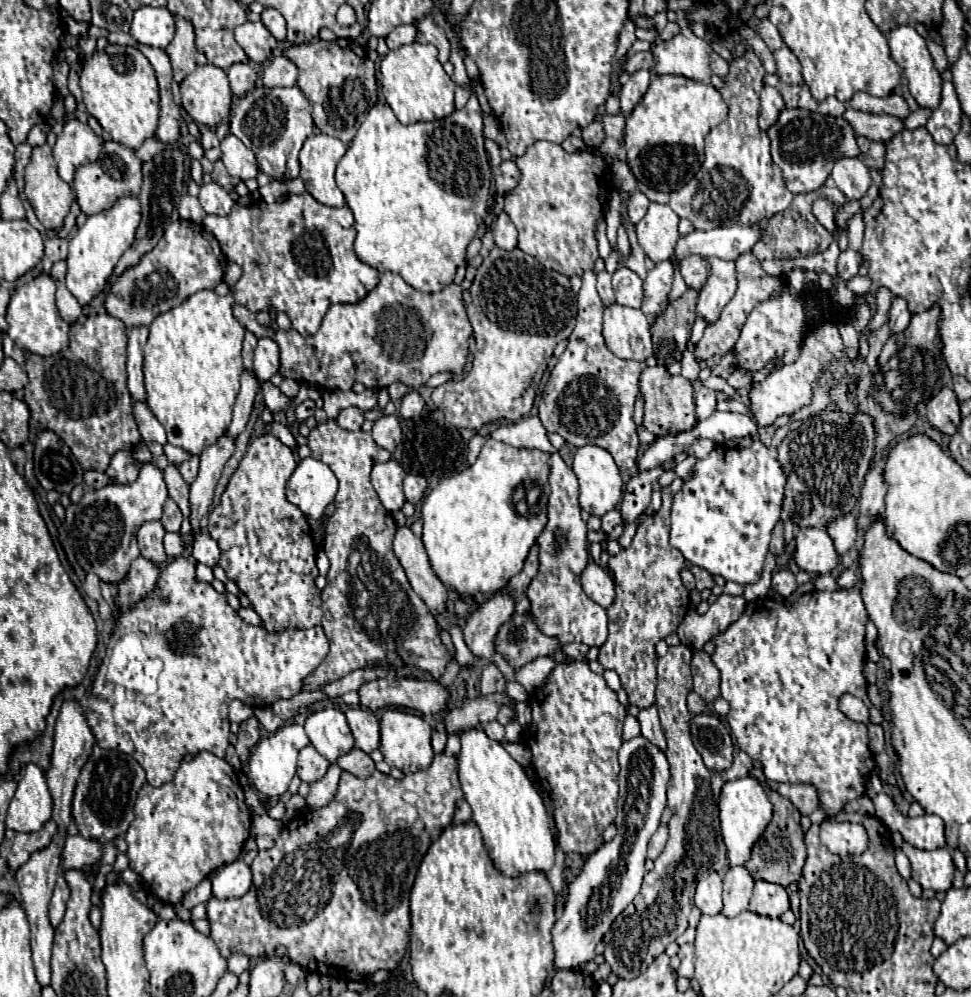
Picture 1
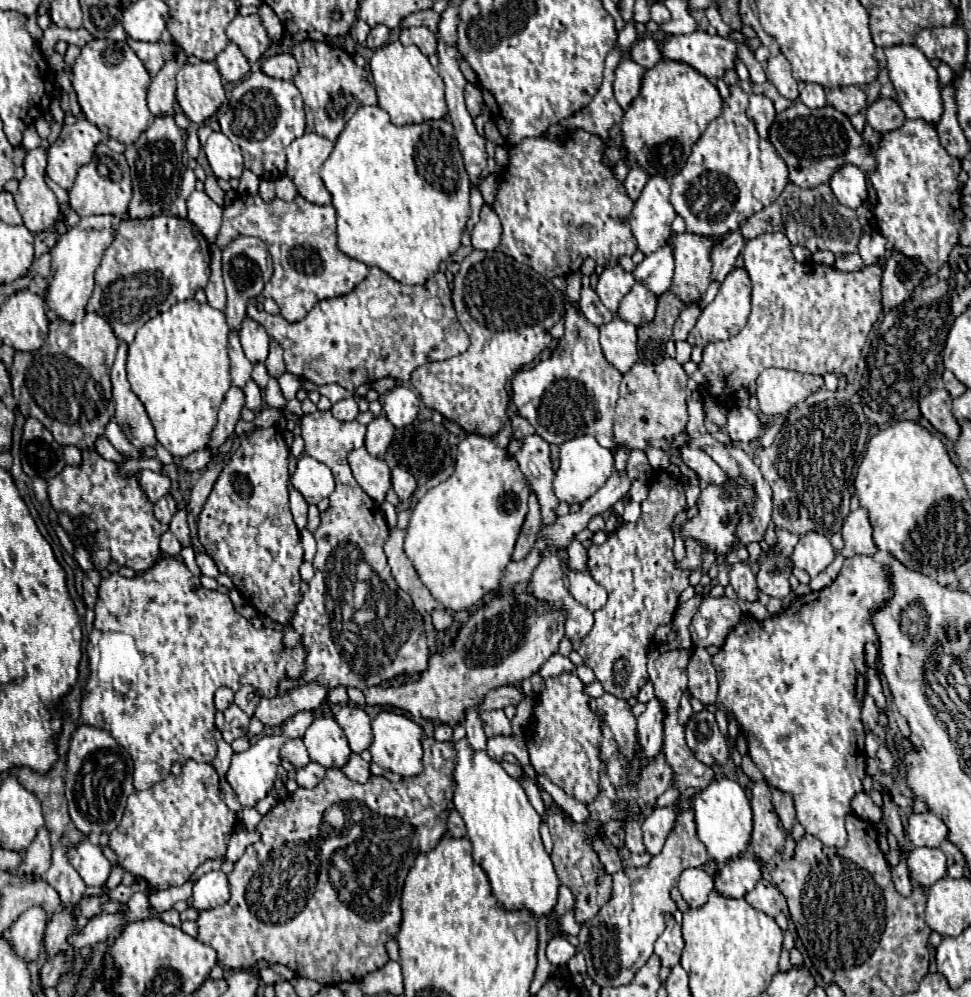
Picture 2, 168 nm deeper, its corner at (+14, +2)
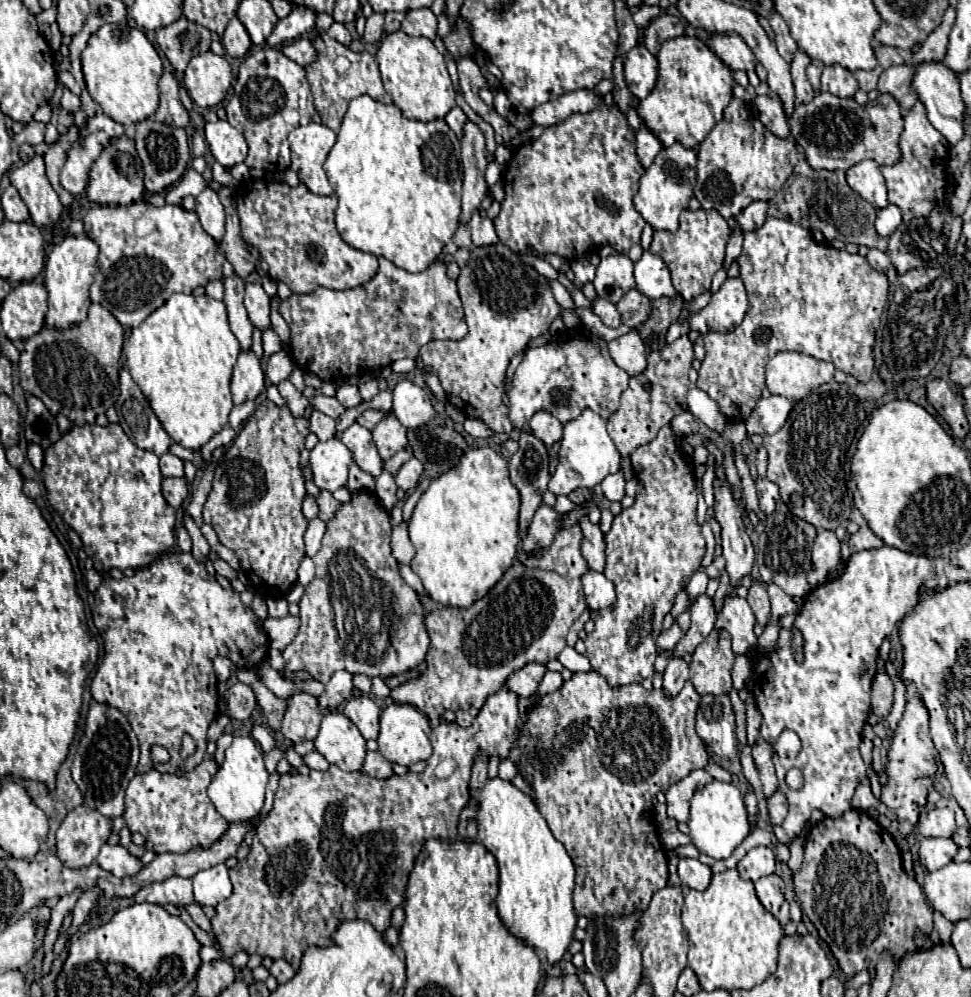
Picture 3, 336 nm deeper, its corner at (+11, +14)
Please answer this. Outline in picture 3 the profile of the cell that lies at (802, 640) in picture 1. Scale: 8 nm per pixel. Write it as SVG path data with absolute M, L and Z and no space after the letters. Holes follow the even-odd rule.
M883 545L883 547L879 547L879 549L871 549L871 551L853 553L853 555L849 557L845 575L841 575L841 577L837 577L837 579L833 579L833 581L827 581L827 583L819 585L817 589L813 589L813 591L805 597L805 605L803 605L803 609L801 609L801 613L797 615L795 625L793 625L795 629L801 631L803 641L805 641L805 645L803 645L803 655L805 655L803 661L797 663L795 657L793 657L793 651L791 651L791 631L789 631L789 629L781 629L781 631L779 631L779 641L777 641L777 649L775 649L775 651L771 651L771 653L761 653L761 657L753 657L753 675L751 675L751 679L747 681L747 689L753 693L753 697L755 697L755 701L757 701L757 707L759 707L759 711L761 711L761 715L763 715L761 737L763 737L765 741L775 741L775 739L781 735L783 729L791 729L791 731L795 731L795 733L799 735L799 739L801 739L801 751L797 753L796 757L773 758L776 775L779 777L779 791L781 791L781 793L787 797L787 801L789 801L789 813L787 813L787 817L785 817L785 821L783 821L783 829L787 831L787 835L789 835L791 839L795 839L795 837L801 835L801 831L803 831L805 823L809 821L809 815L811 815L813 809L823 811L823 813L825 813L827 817L831 817L831 819L839 819L847 809L851 809L853 791L855 791L855 787L861 783L861 779L867 777L867 765L863 763L863 759L861 759L861 755L859 755L859 741L861 741L863 725L865 725L865 721L867 721L867 717L869 717L869 689L871 689L871 681L873 681L873 677L875 677L875 673L877 673L879 647L881 647L883 639L887 637L887 633L891 633L891 631L897 627L897 623L899 623L903 617L907 617L907 613L911 613L911 609L919 603L921 587L925 587L925 585L929 583L929 577L931 577L931 561L929 561L927 557L923 557L923 555L903 553L901 549L887 547L887 545ZM789 769L799 769L799 771L803 773L803 781L805 781L805 783L803 783L803 787L801 787L799 791L789 789L789 785L785 783L785 775L787 775Z

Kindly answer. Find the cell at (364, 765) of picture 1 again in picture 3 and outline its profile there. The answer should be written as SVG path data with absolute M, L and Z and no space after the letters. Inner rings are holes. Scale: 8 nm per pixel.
M367 751L363 773L367 773L369 777L387 779L393 775L393 769L391 769L391 763L387 759L383 761L383 755L379 751Z

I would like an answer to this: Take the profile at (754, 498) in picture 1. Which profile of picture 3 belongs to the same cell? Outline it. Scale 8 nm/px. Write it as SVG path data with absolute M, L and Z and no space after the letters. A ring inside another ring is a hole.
M753 583L751 589L749 589L749 595L747 595L747 601L757 617L757 623L761 627L765 627L769 621L771 621L771 609L769 609L769 595L767 595L767 589L761 585L761 583Z

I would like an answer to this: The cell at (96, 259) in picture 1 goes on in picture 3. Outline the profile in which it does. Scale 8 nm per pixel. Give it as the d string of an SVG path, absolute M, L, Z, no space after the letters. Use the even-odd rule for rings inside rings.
M87 235L65 237L47 257L45 263L45 289L49 293L49 311L45 315L45 325L51 329L69 329L87 317L87 309L91 305L89 287L95 275L97 263L97 245Z

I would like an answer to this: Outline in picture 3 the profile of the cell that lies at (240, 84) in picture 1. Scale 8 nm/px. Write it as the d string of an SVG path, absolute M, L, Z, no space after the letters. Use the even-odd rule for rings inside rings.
M233 17L223 33L223 47L231 57L245 57L247 51L251 49L251 39L243 23Z

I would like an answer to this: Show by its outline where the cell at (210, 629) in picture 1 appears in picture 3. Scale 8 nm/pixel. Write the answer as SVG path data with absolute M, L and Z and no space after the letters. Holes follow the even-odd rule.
M167 553L153 565L139 569L133 577L123 577L121 581L103 577L95 591L93 623L103 637L105 657L91 681L91 693L95 701L117 707L127 715L141 745L137 773L147 773L149 769L157 769L161 773L195 769L205 757L207 729L217 717L217 677L213 673L213 659L217 655L225 655L237 667L253 669L267 655L269 639L255 613L243 607L237 591L227 591L209 577L205 565L195 561L191 553ZM185 733L197 741L197 751L189 759L181 759L179 755ZM151 745L167 747L173 757L171 763L153 765L149 757Z

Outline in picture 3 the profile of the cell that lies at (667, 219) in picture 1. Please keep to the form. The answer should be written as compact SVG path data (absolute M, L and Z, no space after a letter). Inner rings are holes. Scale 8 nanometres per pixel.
M675 143L671 147L663 147L655 157L653 165L641 177L639 193L635 195L633 203L635 203L635 209L643 215L643 219L653 229L675 231L679 227L679 213L687 209L689 199L693 197L695 165L697 165L697 149L687 149Z

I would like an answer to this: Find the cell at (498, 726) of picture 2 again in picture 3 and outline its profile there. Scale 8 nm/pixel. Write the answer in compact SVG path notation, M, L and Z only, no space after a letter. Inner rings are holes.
M503 687L485 701L472 726L462 728L452 722L435 727L431 733L433 755L423 773L373 779L361 771L345 773L337 765L329 765L327 771L311 771L309 775L283 775L271 813L257 825L249 857L229 869L233 895L217 907L217 917L211 919L221 953L233 957L243 949L249 955L259 953L261 957L287 959L293 969L299 969L301 955L309 945L331 945L329 935L339 927L341 919L361 919L361 909L363 921L369 921L379 933L385 933L391 925L391 911L403 905L407 879L421 847L431 837L439 837L439 841L457 839L459 813L469 803L469 777L475 753L487 753L487 757L497 755L501 761L507 759L515 741L515 731L521 725L517 701L519 695ZM445 759L453 761L449 777L437 775L437 767Z

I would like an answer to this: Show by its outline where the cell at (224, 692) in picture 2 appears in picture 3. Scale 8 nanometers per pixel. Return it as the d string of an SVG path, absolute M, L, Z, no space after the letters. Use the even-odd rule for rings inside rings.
M215 657L213 667L215 667L215 675L219 681L229 681L235 673L235 665L227 657Z

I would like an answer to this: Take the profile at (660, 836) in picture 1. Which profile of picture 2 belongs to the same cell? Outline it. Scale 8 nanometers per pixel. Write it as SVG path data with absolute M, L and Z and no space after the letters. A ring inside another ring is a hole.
M664 807L664 809L654 809L650 817L642 823L642 839L646 845L646 851L650 855L660 853L670 829L674 825L674 809Z

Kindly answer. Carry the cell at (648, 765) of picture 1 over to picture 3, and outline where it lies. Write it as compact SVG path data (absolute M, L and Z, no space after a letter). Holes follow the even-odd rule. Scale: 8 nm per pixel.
M673 657L665 669L665 679L663 679L663 689L667 695L677 695L685 681L689 679L689 665L683 657Z

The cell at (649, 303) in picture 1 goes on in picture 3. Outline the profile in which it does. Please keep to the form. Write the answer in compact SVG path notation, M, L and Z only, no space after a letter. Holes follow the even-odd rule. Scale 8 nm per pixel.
M631 289L617 303L617 311L621 315L623 325L639 327L643 321L647 321L649 313L651 313L651 301L647 297L643 297L637 289Z

